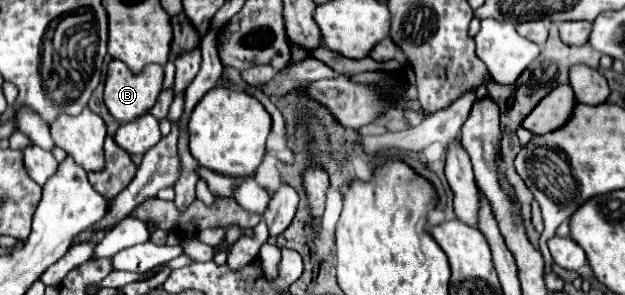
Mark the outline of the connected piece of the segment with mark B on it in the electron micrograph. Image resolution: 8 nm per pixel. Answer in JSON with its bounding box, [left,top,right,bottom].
[104,60,164,124]

